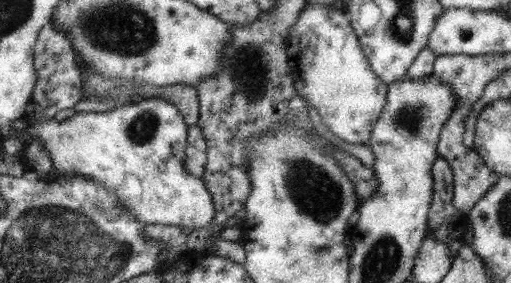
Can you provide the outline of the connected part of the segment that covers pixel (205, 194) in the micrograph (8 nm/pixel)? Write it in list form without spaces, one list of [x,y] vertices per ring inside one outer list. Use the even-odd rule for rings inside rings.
[[[152,97],[138,102],[119,105],[104,113],[76,112],[63,122],[51,120],[29,120],[26,132],[31,140],[42,142],[53,167],[59,176],[80,176],[104,186],[132,214],[133,220],[147,224],[183,227],[189,231],[201,227],[215,226],[215,205],[211,193],[200,177],[195,177],[185,166],[188,124],[177,107],[167,99]]]

